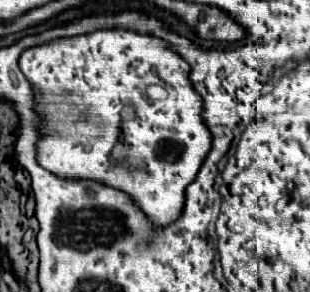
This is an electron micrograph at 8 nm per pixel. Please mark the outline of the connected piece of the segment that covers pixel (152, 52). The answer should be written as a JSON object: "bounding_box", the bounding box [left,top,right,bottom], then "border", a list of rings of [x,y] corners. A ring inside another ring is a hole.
{"bounding_box":[20,28,212,226],"border":[[[102,28],[96,32],[88,34],[78,34],[78,36],[66,36],[66,38],[56,38],[40,46],[30,46],[22,52],[20,56],[20,70],[26,74],[26,78],[32,82],[34,90],[38,92],[38,112],[44,118],[44,134],[46,138],[38,142],[38,162],[52,170],[54,174],[60,174],[62,178],[90,178],[98,182],[108,182],[110,186],[116,186],[128,194],[134,196],[138,206],[150,216],[154,226],[166,226],[166,222],[178,218],[182,206],[184,206],[184,190],[186,186],[196,178],[206,154],[212,148],[212,132],[204,122],[204,102],[202,96],[196,94],[196,88],[192,86],[188,74],[190,74],[190,64],[172,48],[172,44],[164,38],[158,38],[154,34],[140,34],[128,28]],[[148,84],[160,84],[166,88],[168,96],[164,100],[154,100],[148,96],[146,86]]]}

